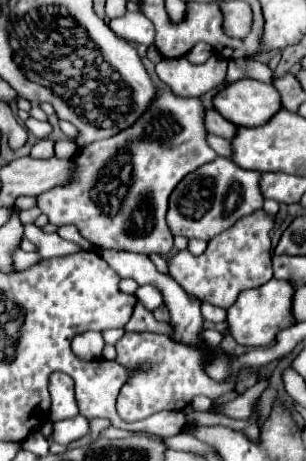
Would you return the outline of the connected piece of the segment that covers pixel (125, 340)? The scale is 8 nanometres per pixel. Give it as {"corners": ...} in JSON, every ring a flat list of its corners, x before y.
{"corners":[[124,333,116,343,116,361,132,371,132,379,120,389,118,395,118,415,138,421,140,417,150,417,156,411,184,409,196,395,206,395,210,399,232,391,234,379,226,383,212,381,206,371,206,355,200,349,180,345,170,341,170,337,160,333]]}

